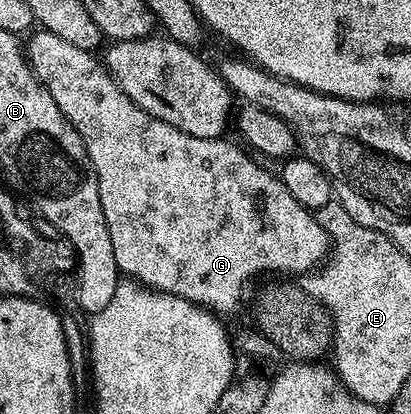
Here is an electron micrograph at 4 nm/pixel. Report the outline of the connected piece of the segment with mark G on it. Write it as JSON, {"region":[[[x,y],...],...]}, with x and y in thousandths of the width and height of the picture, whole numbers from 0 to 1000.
{"region":[[[109,70],[80,77],[68,94],[71,99],[63,99],[63,135],[83,181],[105,200],[112,220],[122,220],[122,229],[131,229],[131,249],[141,249],[156,285],[185,309],[219,374],[219,394],[238,423],[238,471],[248,481],[248,519],[258,519],[258,548],[268,556],[268,589],[277,597],[277,635],[287,635],[292,657],[304,671],[333,679],[353,698],[380,698],[387,708],[411,708],[474,737],[491,737],[528,761],[547,761],[545,756],[564,756],[582,742],[584,715],[591,713],[603,679],[618,676],[630,659],[747,664],[788,638],[803,611],[803,585],[793,558],[783,558],[783,548],[771,539],[766,512],[735,500],[735,490],[725,490],[725,481],[715,481],[715,471],[706,471],[706,461],[696,461],[679,425],[664,411],[659,418],[657,411],[640,408],[630,399],[635,391],[601,357],[586,355],[572,338],[564,343],[533,331],[482,336],[472,326],[453,326],[453,316],[443,316],[433,307],[414,307],[414,297],[394,297],[394,287],[375,287],[375,278],[345,268],[345,258],[336,258],[336,249],[326,249],[304,229],[292,203],[255,167],[251,145],[217,121],[180,114],[180,104],[161,104],[161,94],[141,94],[141,85]]]}

